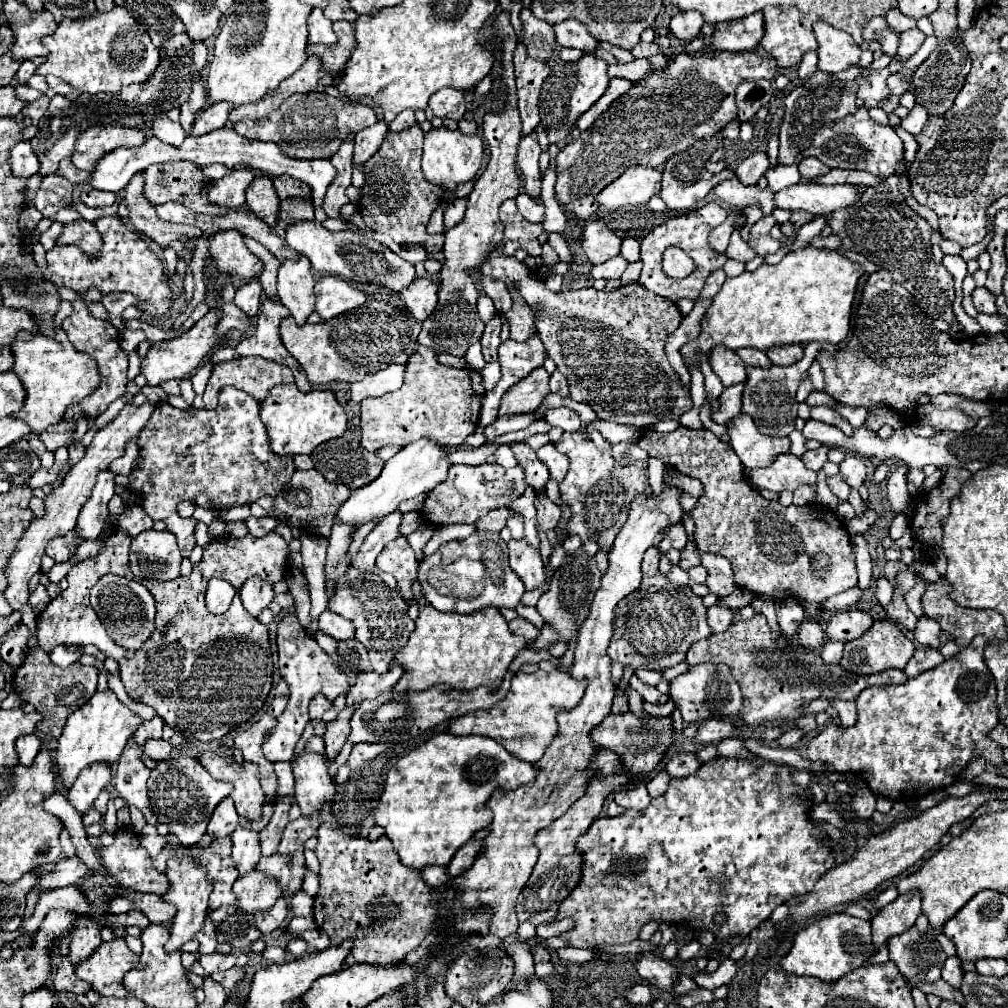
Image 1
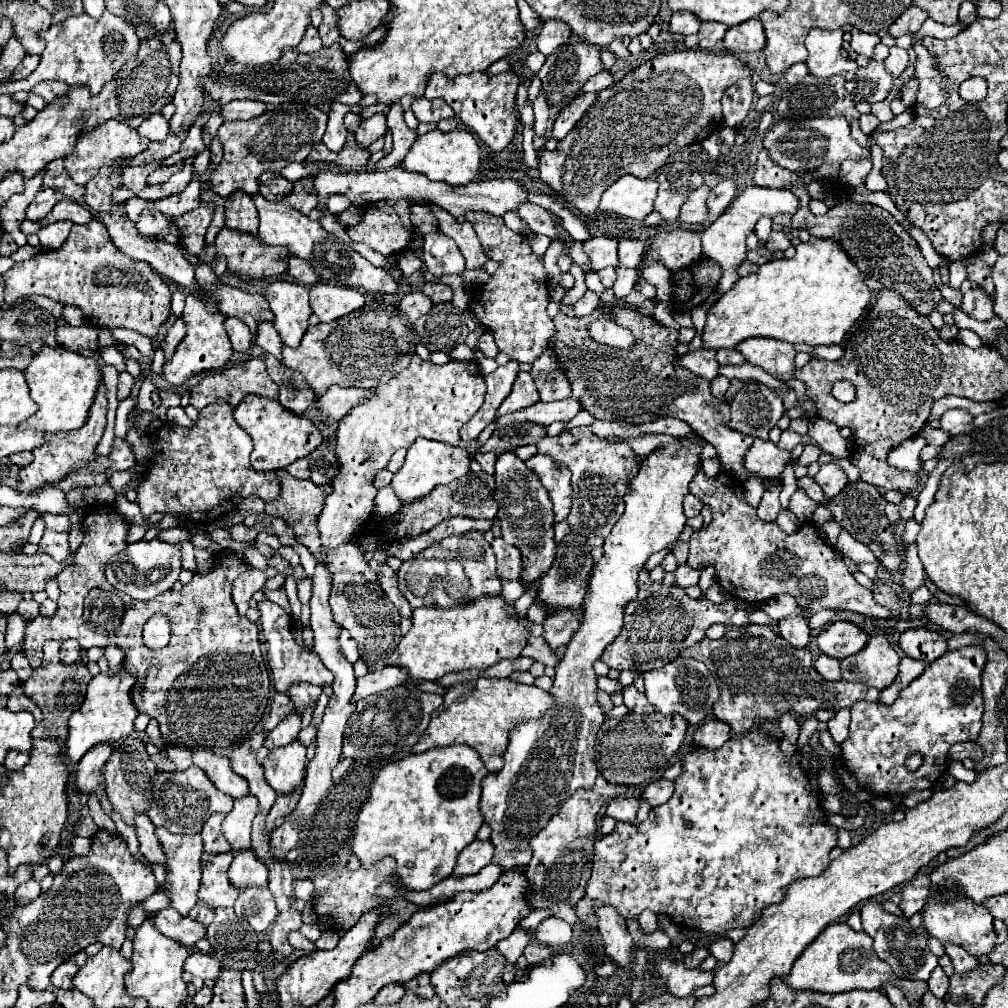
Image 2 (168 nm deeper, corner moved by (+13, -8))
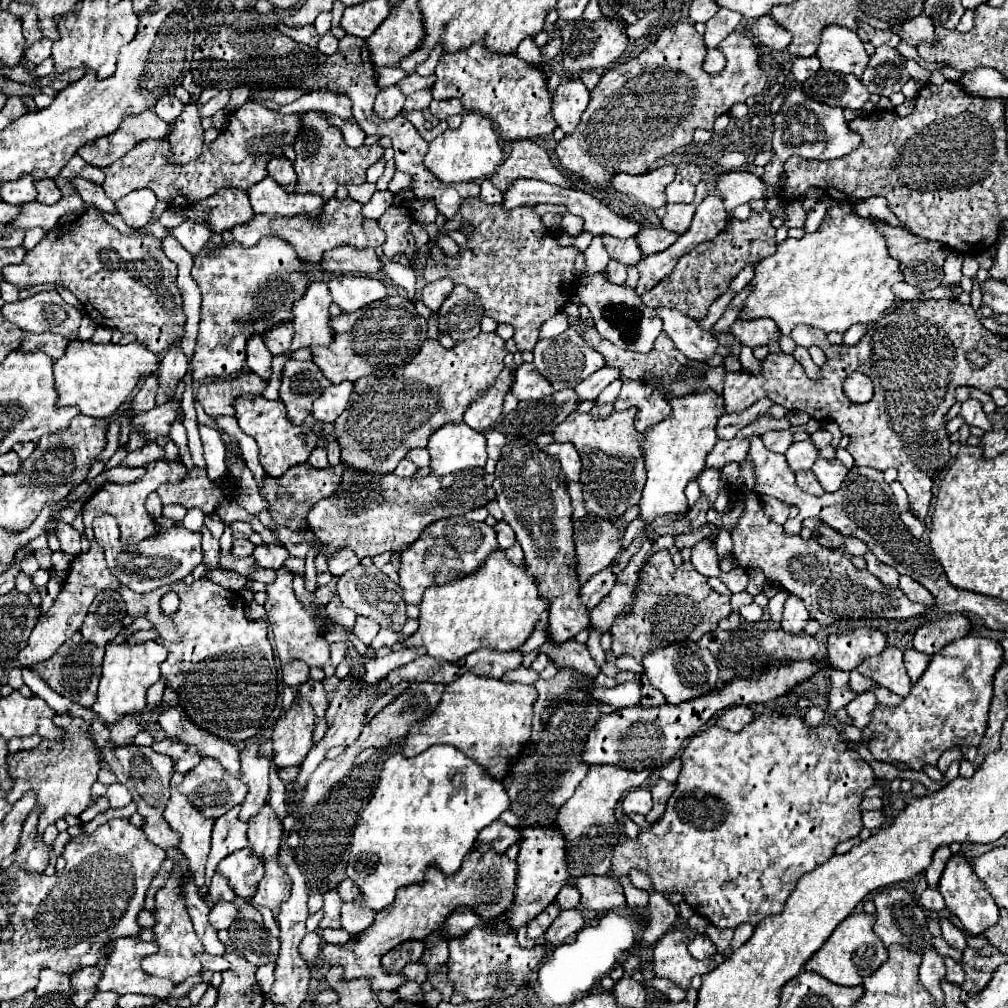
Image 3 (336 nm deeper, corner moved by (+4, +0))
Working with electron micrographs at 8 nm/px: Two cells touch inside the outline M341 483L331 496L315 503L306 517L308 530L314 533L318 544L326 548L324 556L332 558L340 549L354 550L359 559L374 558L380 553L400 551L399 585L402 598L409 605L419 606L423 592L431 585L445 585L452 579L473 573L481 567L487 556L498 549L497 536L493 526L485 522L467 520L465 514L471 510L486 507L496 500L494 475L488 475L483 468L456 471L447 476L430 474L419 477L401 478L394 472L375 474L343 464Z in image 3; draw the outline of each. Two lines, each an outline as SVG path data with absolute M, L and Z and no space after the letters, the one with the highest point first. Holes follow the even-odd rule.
M343 464L344 472L341 483L331 496L315 503L306 517L308 530L314 533L318 544L326 548L324 556L332 558L340 549L354 550L359 559L374 558L380 553L400 551L414 543L424 529L438 519L464 516L466 512L486 507L496 500L494 475L488 475L483 468L456 471L447 476L430 474L419 477L401 478L394 472L375 474L355 469L349 464Z
M466 516L438 519L424 529L410 546L400 550L399 585L402 598L409 605L419 606L423 592L431 585L445 585L452 579L473 573L481 567L487 556L498 549L493 526L485 522L467 520Z

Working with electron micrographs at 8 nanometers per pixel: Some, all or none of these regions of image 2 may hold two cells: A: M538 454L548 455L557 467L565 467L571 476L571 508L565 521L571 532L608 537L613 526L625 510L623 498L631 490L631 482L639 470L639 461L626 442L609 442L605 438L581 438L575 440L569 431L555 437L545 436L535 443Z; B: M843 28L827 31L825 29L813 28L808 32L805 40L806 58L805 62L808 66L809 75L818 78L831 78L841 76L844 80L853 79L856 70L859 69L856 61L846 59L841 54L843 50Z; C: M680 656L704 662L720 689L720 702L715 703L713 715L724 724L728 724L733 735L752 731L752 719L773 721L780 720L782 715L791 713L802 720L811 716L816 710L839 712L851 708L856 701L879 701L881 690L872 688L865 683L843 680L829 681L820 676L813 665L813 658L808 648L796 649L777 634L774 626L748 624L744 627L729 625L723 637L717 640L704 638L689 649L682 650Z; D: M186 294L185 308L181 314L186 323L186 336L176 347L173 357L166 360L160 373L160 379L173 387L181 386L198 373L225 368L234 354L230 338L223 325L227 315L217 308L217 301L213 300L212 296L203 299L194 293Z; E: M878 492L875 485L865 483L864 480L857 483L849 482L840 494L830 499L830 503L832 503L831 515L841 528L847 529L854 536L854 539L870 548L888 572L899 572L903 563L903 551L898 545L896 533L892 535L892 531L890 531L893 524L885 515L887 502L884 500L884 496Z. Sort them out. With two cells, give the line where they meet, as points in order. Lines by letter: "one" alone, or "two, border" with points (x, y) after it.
A: one
B: one
C: one
D: one
E: one

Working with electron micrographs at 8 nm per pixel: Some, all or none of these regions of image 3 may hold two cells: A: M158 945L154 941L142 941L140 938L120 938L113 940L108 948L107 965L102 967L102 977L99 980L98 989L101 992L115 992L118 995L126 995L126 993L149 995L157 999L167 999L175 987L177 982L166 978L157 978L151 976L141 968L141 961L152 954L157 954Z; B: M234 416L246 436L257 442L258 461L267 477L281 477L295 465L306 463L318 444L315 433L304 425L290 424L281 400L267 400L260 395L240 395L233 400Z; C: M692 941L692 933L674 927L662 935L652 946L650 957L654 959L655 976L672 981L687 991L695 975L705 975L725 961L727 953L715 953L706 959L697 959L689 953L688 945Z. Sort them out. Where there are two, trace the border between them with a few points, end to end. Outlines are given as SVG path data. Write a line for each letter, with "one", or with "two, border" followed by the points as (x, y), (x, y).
A: one
B: one
C: one

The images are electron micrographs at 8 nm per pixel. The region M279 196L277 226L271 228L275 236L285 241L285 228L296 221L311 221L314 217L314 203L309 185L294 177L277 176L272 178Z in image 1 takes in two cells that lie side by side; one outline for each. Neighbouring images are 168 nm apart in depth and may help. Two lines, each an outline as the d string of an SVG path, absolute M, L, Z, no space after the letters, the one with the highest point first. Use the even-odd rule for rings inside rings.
M277 176L272 178L272 181L280 200L289 200L289 197L302 197L304 200L312 198L309 185L294 177Z
M289 197L289 200L280 200L277 217L277 226L271 228L271 232L285 241L285 228L287 225L296 221L313 220L313 200L304 200L302 197Z

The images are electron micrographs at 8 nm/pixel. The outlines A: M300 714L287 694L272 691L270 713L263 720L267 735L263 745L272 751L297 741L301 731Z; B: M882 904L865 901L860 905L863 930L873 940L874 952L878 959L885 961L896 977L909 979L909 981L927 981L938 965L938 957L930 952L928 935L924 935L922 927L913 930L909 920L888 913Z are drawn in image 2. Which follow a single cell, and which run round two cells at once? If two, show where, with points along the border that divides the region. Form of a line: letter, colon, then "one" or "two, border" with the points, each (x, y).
A: two, border (296, 712), (291, 711), (274, 728), (267, 732)
B: one

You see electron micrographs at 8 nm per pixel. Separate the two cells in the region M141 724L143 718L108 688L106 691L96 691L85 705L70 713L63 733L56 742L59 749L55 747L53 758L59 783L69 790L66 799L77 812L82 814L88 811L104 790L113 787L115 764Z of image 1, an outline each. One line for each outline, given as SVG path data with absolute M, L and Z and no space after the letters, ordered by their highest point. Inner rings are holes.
M111 689L96 691L89 701L77 711L70 713L63 733L56 742L53 758L61 787L70 788L79 773L91 764L104 763L115 765L121 757L123 748L131 741L143 718L137 716L128 704L123 704Z
M91 764L79 773L76 781L68 788L66 799L80 814L94 806L95 800L104 791L113 787L115 765Z

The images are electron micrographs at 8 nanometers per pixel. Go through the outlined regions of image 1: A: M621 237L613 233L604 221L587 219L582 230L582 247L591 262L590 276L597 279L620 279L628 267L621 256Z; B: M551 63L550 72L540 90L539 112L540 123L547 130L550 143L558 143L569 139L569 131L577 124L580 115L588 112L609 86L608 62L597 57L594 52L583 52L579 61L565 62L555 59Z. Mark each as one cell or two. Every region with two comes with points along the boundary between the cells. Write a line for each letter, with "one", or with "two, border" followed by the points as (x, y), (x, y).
A: two, border (620, 254), (599, 264), (592, 264)
B: one

